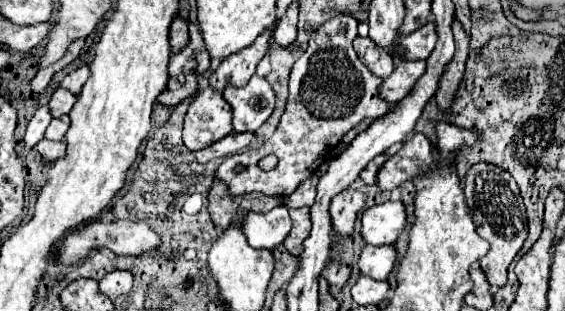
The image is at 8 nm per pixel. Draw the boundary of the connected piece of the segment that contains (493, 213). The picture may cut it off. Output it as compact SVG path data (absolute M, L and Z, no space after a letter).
M476 163L464 177L464 195L470 207L472 221L476 225L476 233L490 243L488 253L480 259L480 267L492 287L504 287L508 265L522 249L528 235L528 219L526 207L522 203L522 193L514 177L506 169L500 169L492 163Z

